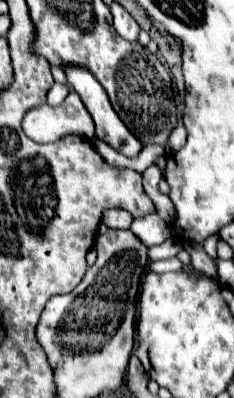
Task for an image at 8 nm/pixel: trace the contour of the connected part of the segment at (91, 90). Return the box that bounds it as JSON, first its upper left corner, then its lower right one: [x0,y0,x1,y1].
[66,67,142,157]

